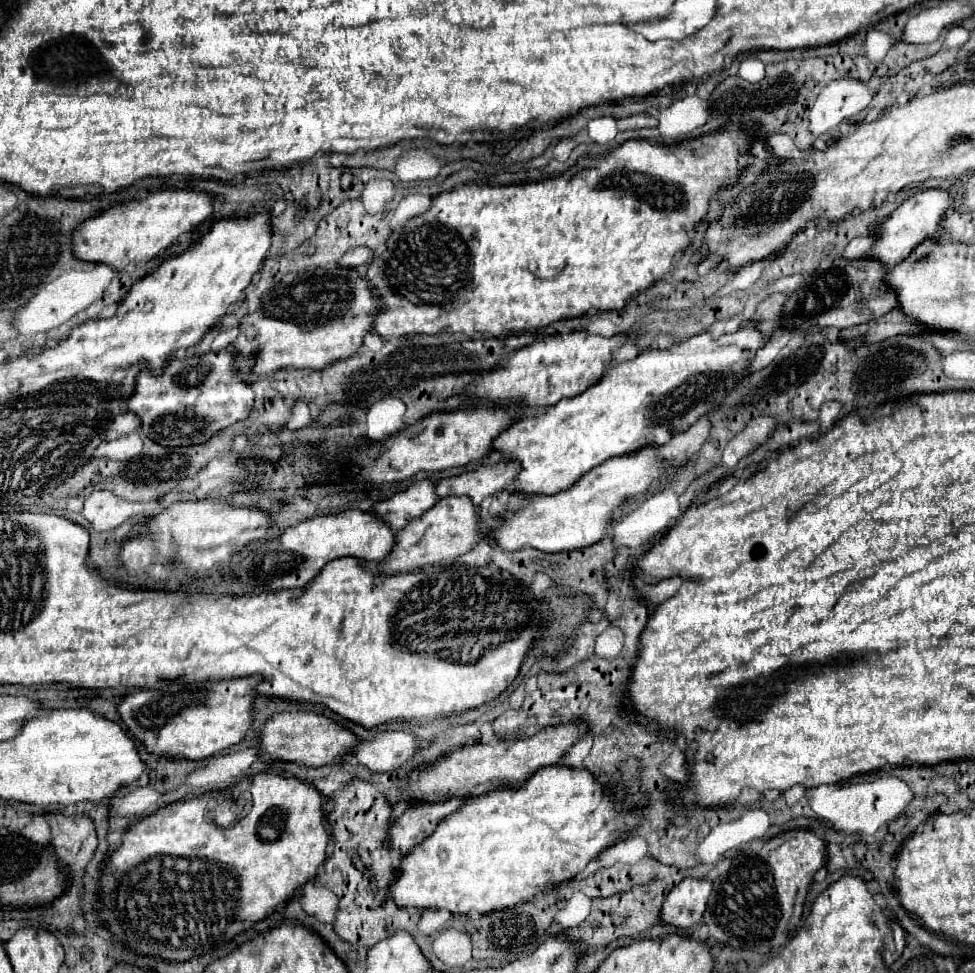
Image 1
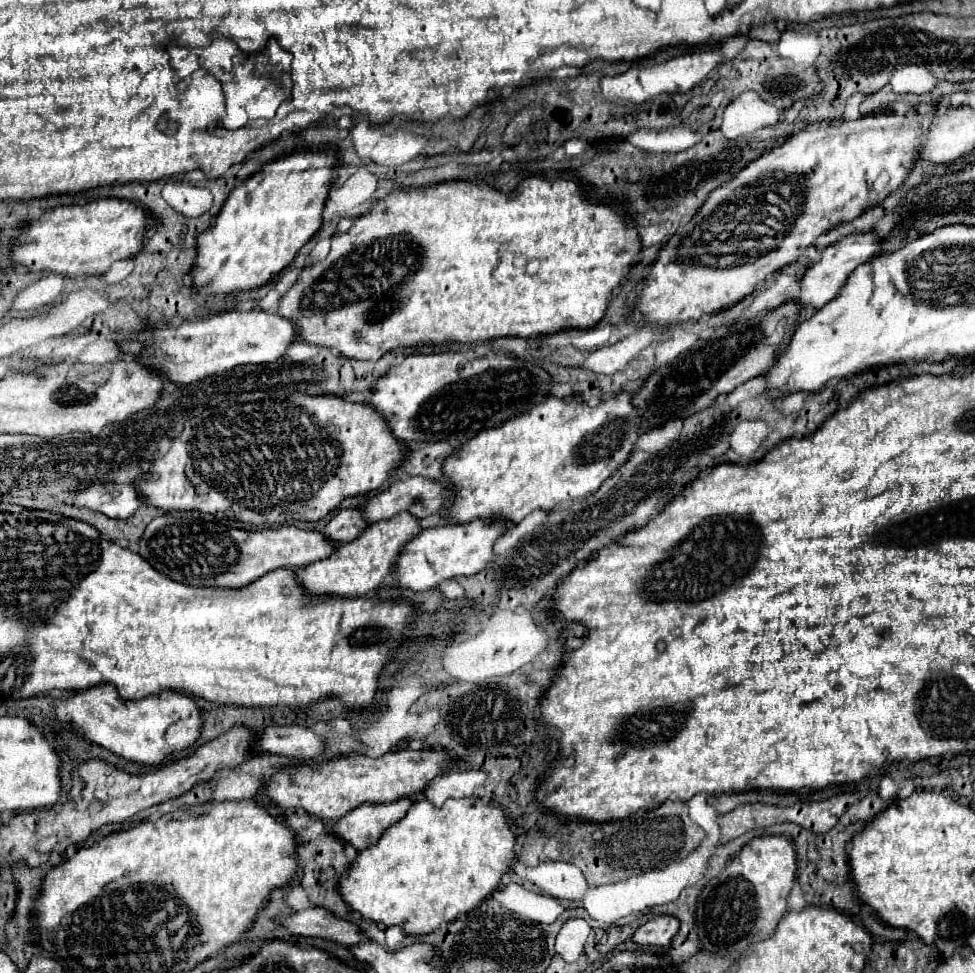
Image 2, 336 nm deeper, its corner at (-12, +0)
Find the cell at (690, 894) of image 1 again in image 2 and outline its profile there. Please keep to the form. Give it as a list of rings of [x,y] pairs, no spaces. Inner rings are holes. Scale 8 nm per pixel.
[[[662,914],[658,918],[652,918],[646,924],[642,924],[634,932],[632,940],[638,944],[644,944],[644,946],[666,946],[674,938],[678,928],[680,928],[680,920],[676,916]]]

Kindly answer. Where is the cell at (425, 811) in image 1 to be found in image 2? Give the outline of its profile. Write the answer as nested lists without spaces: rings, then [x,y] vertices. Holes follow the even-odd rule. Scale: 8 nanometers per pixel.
[[[400,798],[390,804],[362,804],[338,820],[334,834],[356,850],[366,850],[372,842],[378,842],[390,824],[396,824],[406,816],[410,804],[412,800],[408,798]]]

